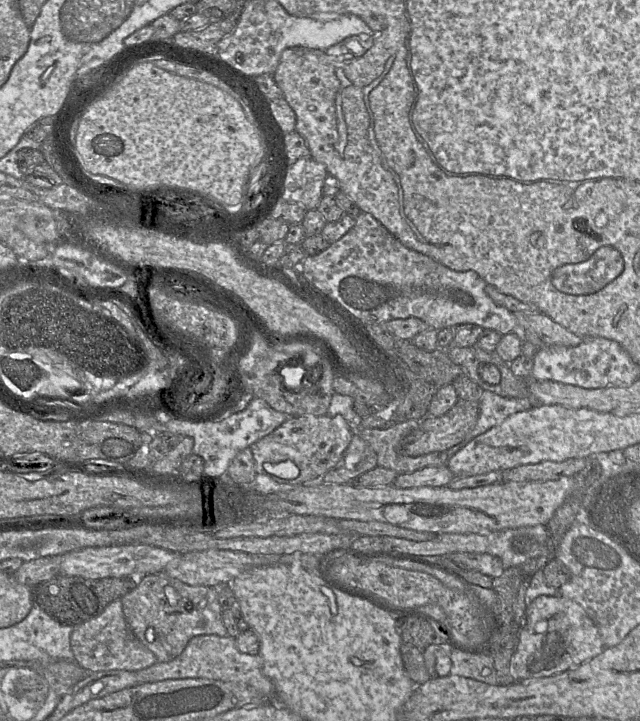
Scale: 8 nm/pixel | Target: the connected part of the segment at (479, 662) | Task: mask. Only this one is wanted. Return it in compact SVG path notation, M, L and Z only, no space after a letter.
M450 649L450 674L471 678L489 685L498 685L494 660L489 654L471 654Z

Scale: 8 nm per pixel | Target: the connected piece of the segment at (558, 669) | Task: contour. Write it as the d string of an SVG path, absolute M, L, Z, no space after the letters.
M541 595L527 606L510 671L515 682L547 678L579 666L603 649L599 630L581 605L560 595Z

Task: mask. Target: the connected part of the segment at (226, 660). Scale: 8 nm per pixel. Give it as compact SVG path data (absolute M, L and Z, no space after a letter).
M200 635L192 638L184 651L169 662L157 662L152 666L136 671L139 683L158 682L170 679L207 678L242 683L263 695L264 701L276 701L273 682L263 672L263 662L259 654L240 652L236 639L230 636Z

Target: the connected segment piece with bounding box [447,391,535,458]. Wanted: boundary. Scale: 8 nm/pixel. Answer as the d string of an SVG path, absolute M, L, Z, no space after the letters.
M484 391L478 403L480 414L475 427L466 435L461 443L447 450L449 458L472 439L501 424L512 414L529 410L535 405L532 398L506 398L490 391Z

